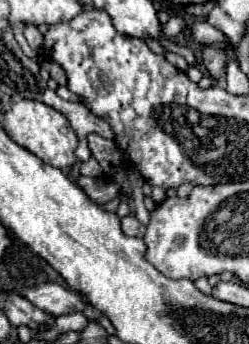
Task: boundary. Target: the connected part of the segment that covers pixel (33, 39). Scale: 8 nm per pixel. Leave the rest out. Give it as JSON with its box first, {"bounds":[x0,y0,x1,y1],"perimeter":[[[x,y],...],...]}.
{"bounds":[23,26,43,52],"perimeter":[[[25,26],[23,32],[25,32],[25,38],[27,38],[31,50],[33,50],[33,52],[39,52],[41,46],[43,46],[43,34],[41,34],[35,26]]]}

